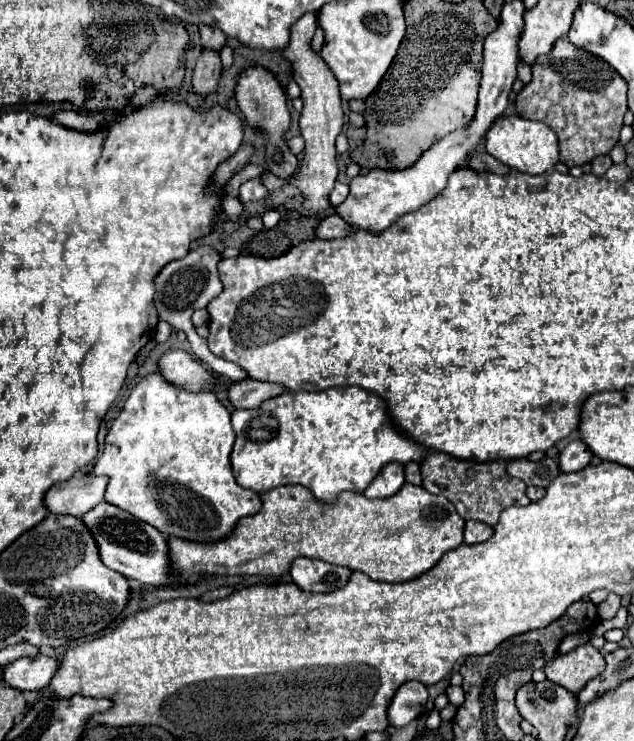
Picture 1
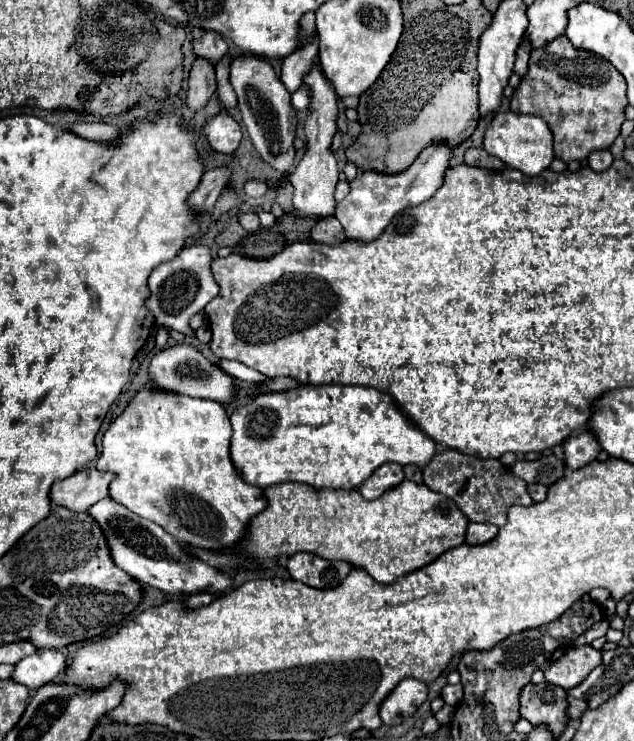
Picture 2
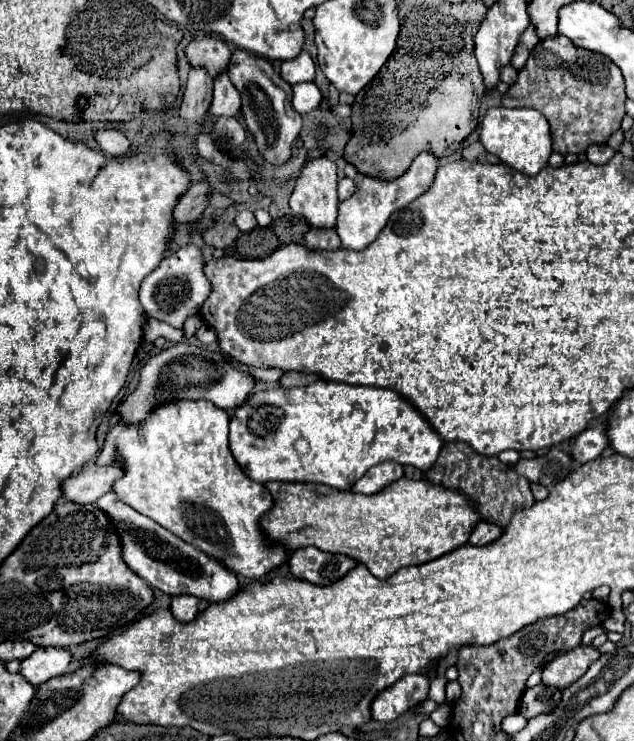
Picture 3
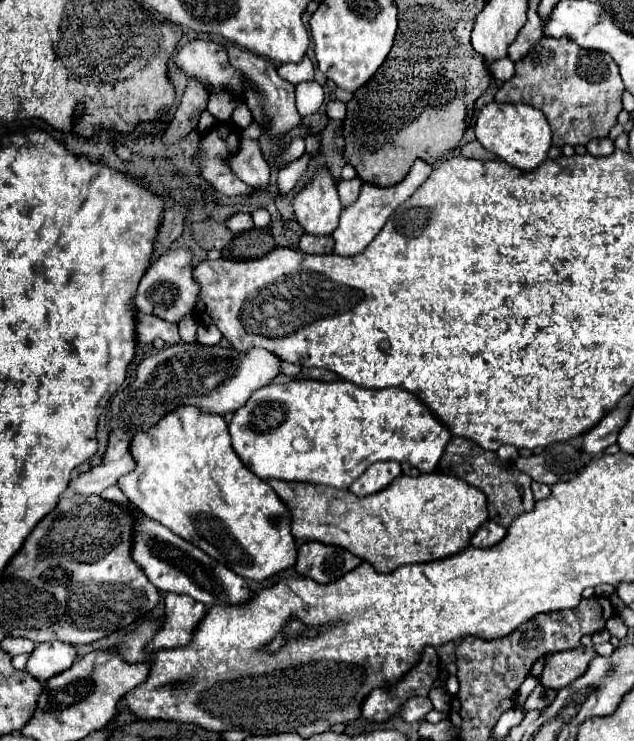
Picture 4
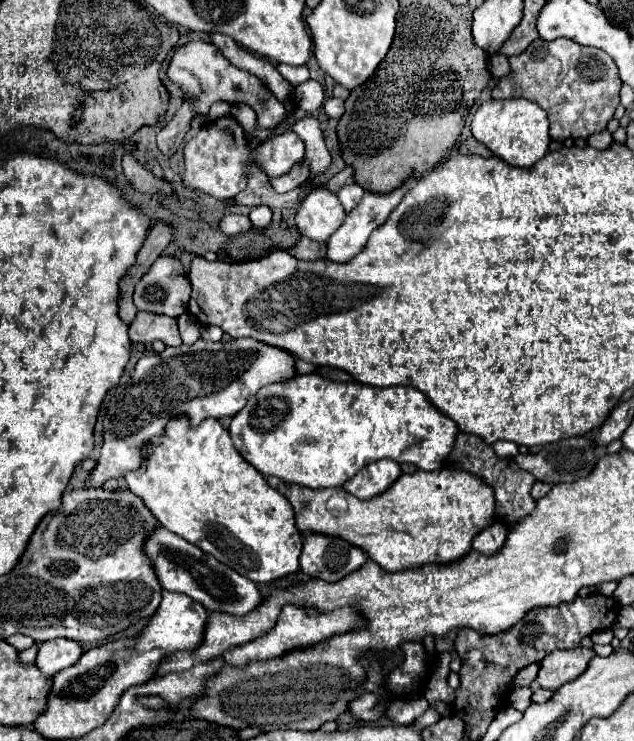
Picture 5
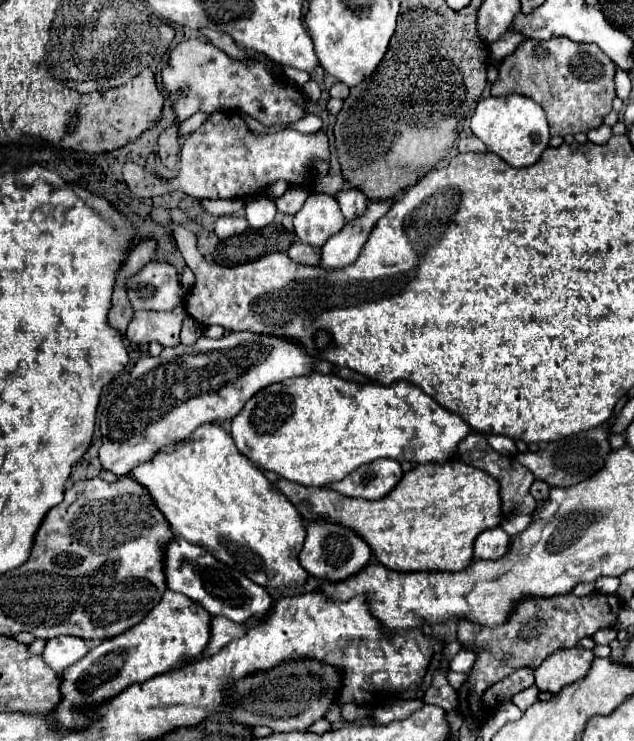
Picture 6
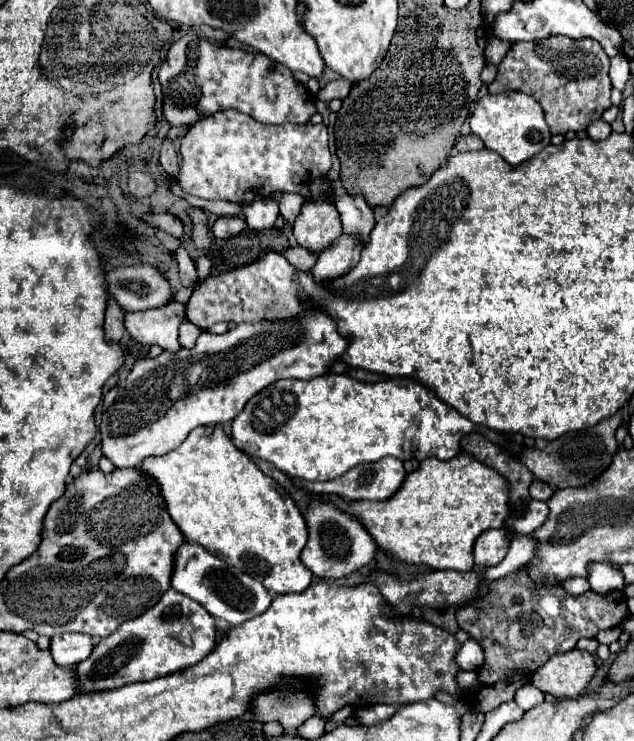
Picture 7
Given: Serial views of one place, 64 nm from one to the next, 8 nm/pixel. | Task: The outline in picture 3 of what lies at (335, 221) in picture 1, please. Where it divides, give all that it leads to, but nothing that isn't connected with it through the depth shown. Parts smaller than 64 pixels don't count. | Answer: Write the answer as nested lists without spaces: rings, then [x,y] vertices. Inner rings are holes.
[[[308,230],[304,234],[304,246],[308,250],[338,250],[340,238],[334,230]]]

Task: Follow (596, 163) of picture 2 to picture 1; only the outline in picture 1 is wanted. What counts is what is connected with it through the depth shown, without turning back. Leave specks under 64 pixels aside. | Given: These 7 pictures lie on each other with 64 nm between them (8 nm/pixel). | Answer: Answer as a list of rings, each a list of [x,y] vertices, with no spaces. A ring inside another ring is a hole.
[[[604,154],[604,156],[596,156],[596,158],[592,160],[592,174],[602,176],[610,166],[612,166],[612,158],[610,158],[608,154]]]

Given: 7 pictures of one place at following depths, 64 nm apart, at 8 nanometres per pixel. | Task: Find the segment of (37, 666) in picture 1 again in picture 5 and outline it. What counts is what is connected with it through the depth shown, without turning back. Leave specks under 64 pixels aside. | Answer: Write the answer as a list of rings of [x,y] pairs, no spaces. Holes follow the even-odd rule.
[[[56,638],[40,644],[36,666],[46,674],[54,676],[56,672],[72,666],[80,656],[84,654],[84,646],[80,642],[68,640],[68,638]]]

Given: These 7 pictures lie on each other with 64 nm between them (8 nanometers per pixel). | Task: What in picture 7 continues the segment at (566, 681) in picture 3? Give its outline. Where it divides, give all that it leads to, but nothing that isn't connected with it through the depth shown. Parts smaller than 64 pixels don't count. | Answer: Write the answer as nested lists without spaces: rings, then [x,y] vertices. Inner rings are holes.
[[[574,648],[566,654],[552,656],[532,674],[530,682],[558,700],[576,698],[590,684],[596,670],[594,656]]]

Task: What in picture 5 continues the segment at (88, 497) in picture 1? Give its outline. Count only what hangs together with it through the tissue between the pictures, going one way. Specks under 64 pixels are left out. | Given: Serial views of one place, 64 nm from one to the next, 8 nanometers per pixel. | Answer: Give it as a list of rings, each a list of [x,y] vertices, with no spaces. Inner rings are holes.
[[[232,338],[226,342],[198,340],[192,346],[166,348],[162,354],[138,360],[132,378],[110,390],[104,414],[104,444],[100,460],[86,486],[98,488],[108,478],[120,478],[144,462],[142,448],[154,438],[164,436],[168,420],[186,416],[190,426],[206,418],[228,418],[244,408],[250,396],[262,386],[284,382],[296,376],[296,356],[282,348],[272,348],[250,338]]]

